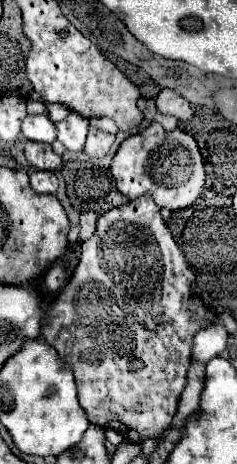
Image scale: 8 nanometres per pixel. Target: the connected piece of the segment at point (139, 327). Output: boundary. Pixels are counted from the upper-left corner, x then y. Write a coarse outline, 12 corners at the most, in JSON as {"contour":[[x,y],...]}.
{"contour":[[150,195],[98,217],[42,337],[90,423],[170,425],[194,273]]}

